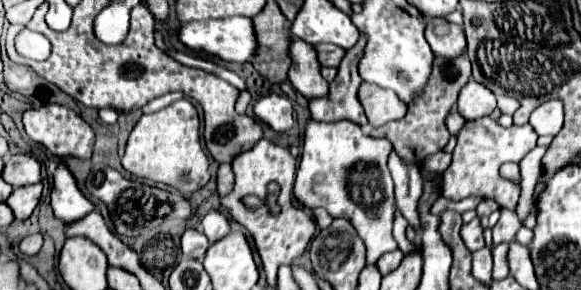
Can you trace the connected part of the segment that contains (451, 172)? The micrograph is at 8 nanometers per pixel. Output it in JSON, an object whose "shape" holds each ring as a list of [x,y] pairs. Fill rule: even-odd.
{"shape":[[[490,118],[466,122],[464,128],[456,134],[456,148],[452,154],[452,164],[444,172],[442,196],[448,200],[464,200],[468,196],[492,198],[502,208],[516,210],[520,186],[514,184],[512,180],[502,178],[500,166],[504,162],[520,162],[522,156],[536,146],[536,140],[538,140],[538,134],[534,132],[530,124],[502,128],[496,120],[490,120]]]}

